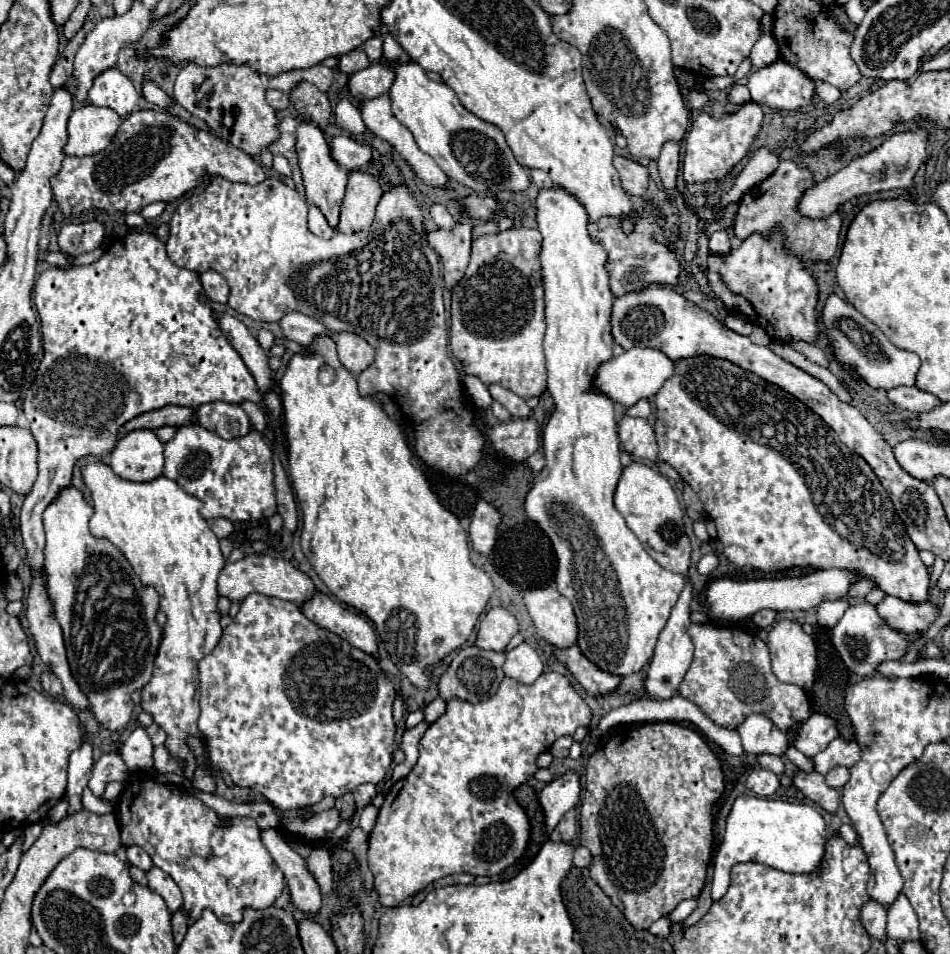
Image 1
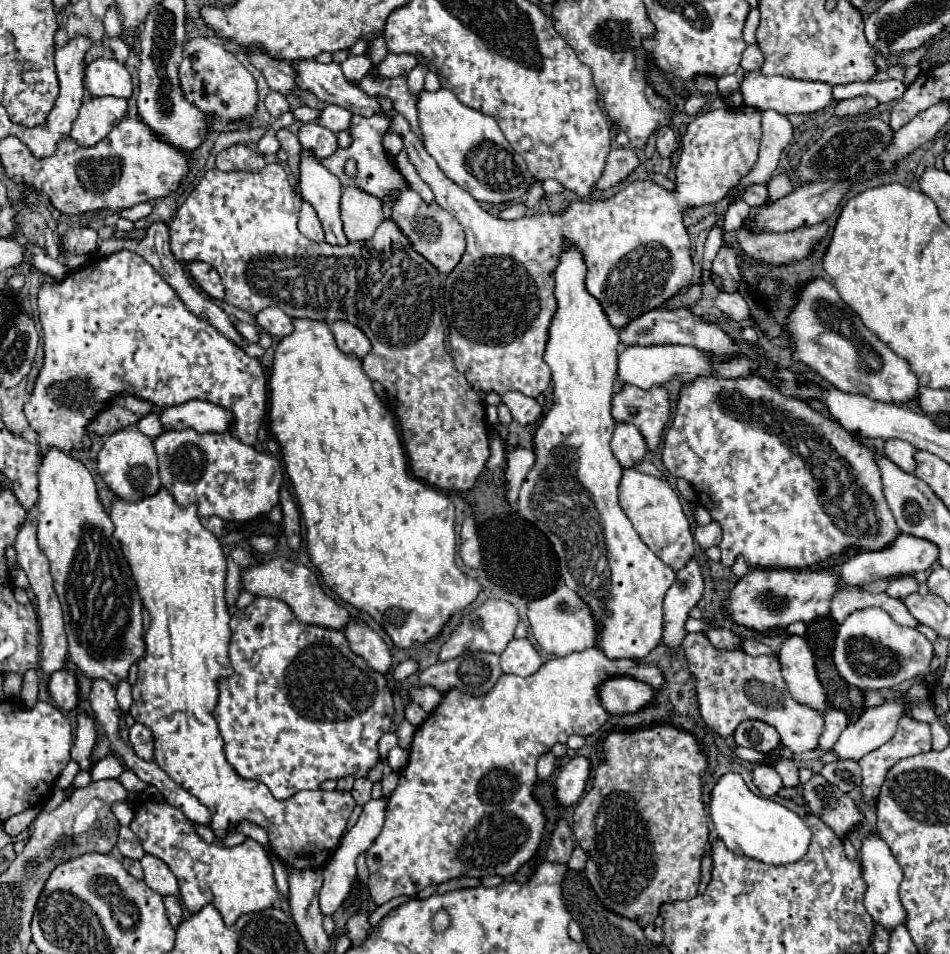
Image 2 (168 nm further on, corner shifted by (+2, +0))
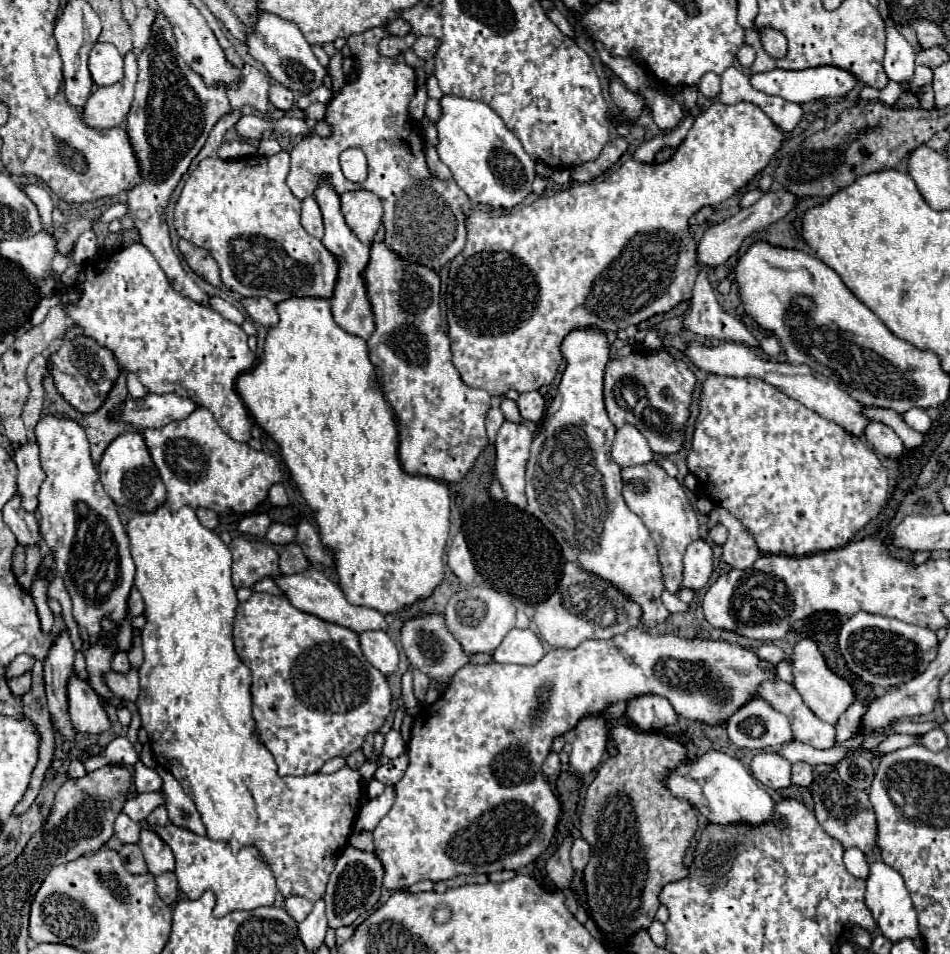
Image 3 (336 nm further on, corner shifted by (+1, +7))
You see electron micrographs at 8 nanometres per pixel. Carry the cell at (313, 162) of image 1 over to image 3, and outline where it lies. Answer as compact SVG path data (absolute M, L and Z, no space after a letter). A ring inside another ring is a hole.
M323 182L317 192L315 192L315 200L323 212L323 222L325 222L325 236L323 236L323 246L335 254L337 262L339 262L339 278L335 280L335 290L331 296L331 310L335 316L335 322L349 334L361 336L363 340L367 340L373 330L375 330L375 322L373 322L373 310L371 310L371 302L367 298L367 286L363 282L363 270L367 268L369 262L369 246L361 244L357 240L357 236L349 230L343 214L341 214L341 204L339 204L339 196L337 192L329 186L329 182Z

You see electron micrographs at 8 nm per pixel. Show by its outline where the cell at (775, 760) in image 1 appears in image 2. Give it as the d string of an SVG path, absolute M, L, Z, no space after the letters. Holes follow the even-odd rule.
M778 759L776 763L774 763L774 769L776 769L776 773L782 777L782 783L784 783L784 787L796 787L798 785L798 769L796 769L796 765L790 761L790 759Z

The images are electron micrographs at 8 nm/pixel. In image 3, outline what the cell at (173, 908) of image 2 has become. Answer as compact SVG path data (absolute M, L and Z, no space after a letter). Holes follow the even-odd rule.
M163 872L163 874L155 876L155 882L157 882L157 894L161 896L161 900L171 906L177 898L177 878L175 878L175 874Z

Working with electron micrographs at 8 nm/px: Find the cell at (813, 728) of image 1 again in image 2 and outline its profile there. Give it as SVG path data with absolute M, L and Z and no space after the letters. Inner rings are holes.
M830 709L824 713L824 731L818 739L818 749L820 751L830 751L834 747L834 743L838 741L840 733L846 729L848 719L842 711L838 709Z

